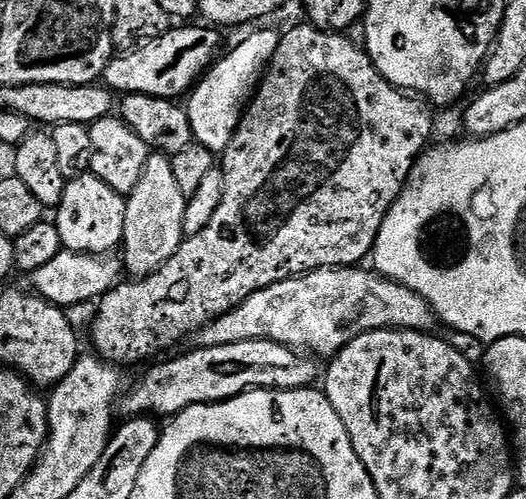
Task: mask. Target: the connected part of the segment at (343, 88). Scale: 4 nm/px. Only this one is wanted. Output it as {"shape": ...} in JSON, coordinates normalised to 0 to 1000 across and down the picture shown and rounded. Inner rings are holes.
{"shape":[[[597,50],[582,52],[553,54],[546,64],[542,60],[536,64],[527,106],[508,128],[506,144],[464,220],[462,240],[451,251],[435,291],[420,307],[428,387],[420,395],[420,411],[413,411],[413,427],[405,427],[405,443],[397,443],[397,451],[390,451],[382,467],[354,473],[337,507],[329,507],[329,515],[321,515],[321,523],[314,523],[314,531],[306,531],[302,543],[241,563],[249,567],[228,563],[186,601],[183,631],[171,643],[169,659],[173,679],[181,685],[179,709],[198,727],[228,731],[226,727],[272,727],[287,717],[293,721],[302,695],[314,703],[331,687],[359,677],[369,663],[371,669],[384,665],[399,647],[418,639],[451,611],[458,611],[458,603],[481,595],[481,587],[511,571],[527,571],[544,559],[561,559],[567,551],[584,551],[589,543],[612,543],[625,535],[671,535],[688,529],[692,525],[688,519],[696,511],[700,517],[711,505],[721,461],[740,419],[764,391],[766,377],[776,373],[783,339],[821,285],[819,261],[827,255],[825,242],[819,240],[821,216],[802,196],[749,174],[709,130],[696,100],[681,94],[658,68],[616,62]]]}

